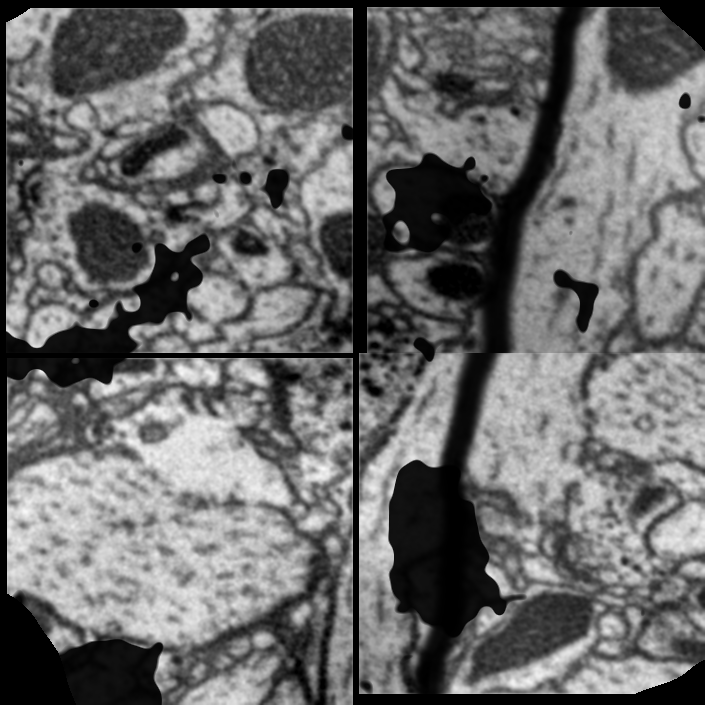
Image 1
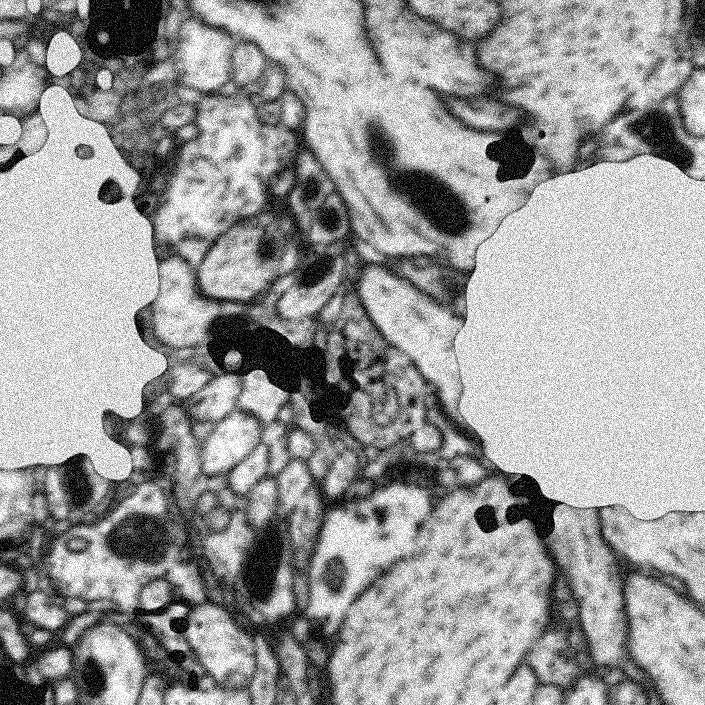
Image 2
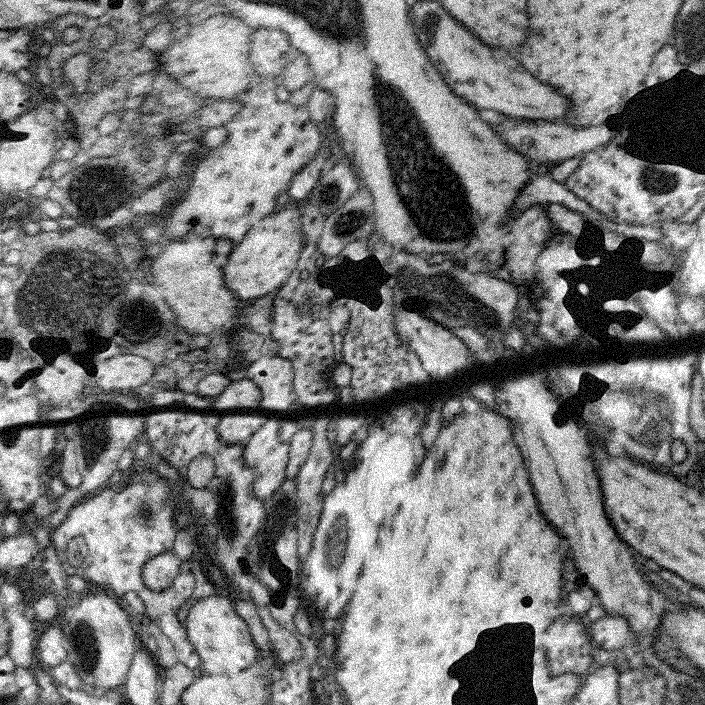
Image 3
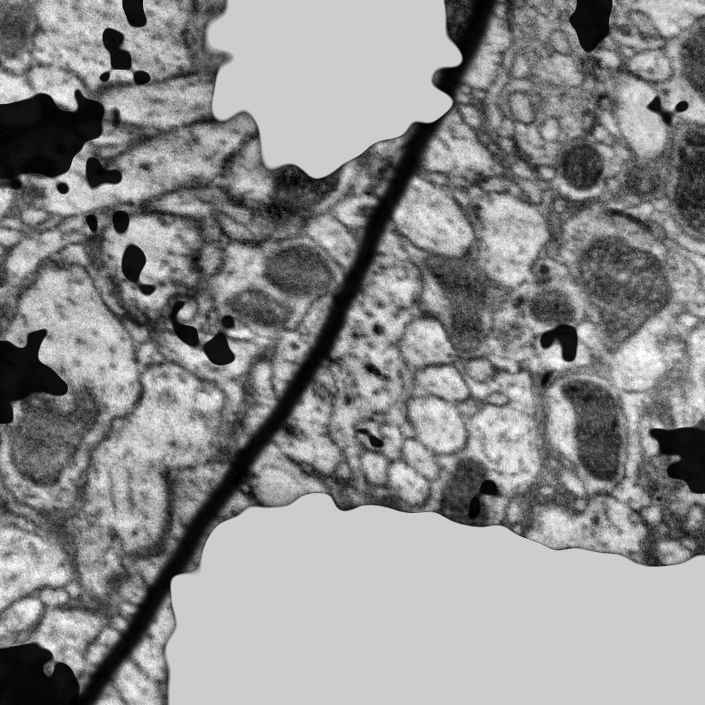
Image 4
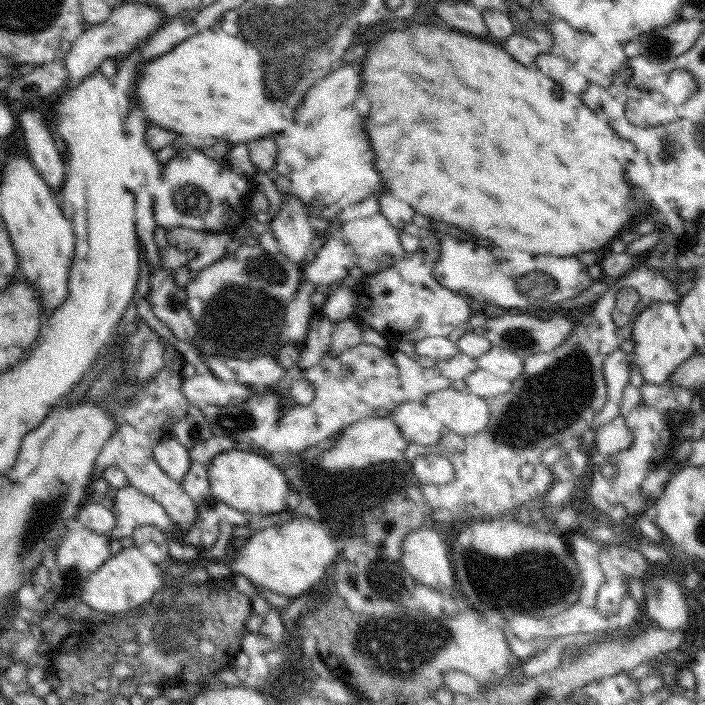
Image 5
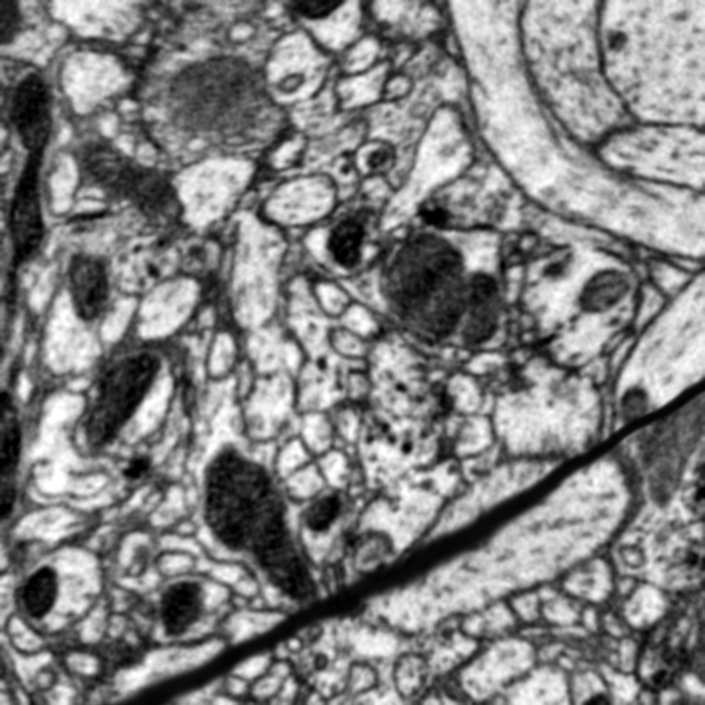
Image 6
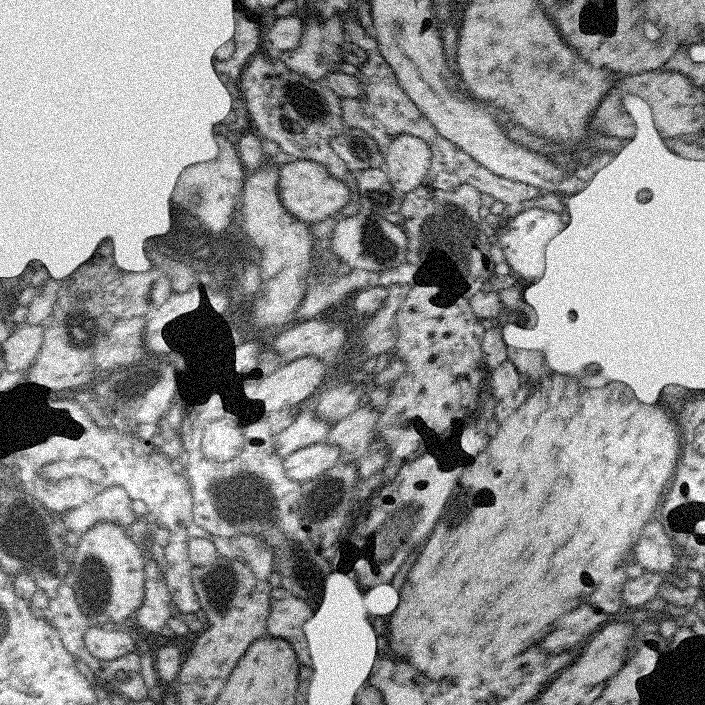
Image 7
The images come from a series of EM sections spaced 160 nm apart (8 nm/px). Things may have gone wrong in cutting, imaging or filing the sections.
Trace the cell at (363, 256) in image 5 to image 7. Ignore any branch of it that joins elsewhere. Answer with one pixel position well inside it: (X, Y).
(503, 380)

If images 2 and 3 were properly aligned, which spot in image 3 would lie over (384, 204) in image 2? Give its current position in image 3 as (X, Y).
(397, 206)

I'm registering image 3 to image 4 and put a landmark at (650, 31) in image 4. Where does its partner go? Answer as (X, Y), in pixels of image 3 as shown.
(16, 62)

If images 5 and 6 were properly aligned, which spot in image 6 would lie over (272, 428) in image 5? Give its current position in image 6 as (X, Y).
(315, 246)

